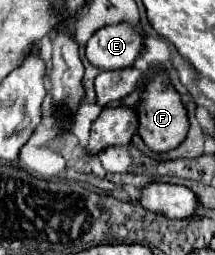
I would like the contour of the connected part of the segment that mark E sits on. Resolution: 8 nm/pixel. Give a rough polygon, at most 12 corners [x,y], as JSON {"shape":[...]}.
{"shape":[[97,29],[85,55],[97,69],[131,67],[143,49],[139,29]]}

